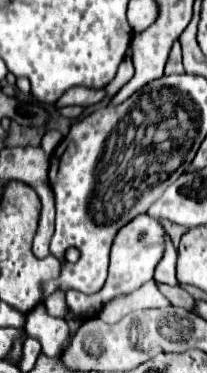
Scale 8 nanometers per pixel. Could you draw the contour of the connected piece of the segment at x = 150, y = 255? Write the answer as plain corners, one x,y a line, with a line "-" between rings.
148,214
136,216
114,238
112,252
110,252
108,276
104,288
100,292
96,292
96,294
90,294
90,296
80,294
76,290
70,290
66,294
68,310
78,320
88,320
88,318
94,318
116,296
122,296
122,294
138,290
142,284
146,284
148,280
154,278
154,270
156,270
158,262
164,256
164,244
166,244
166,230
164,230
164,226
158,220
150,218

